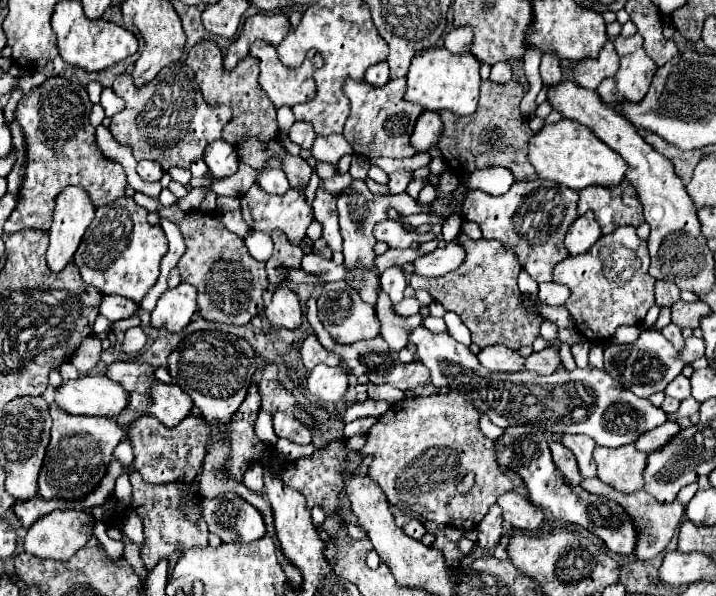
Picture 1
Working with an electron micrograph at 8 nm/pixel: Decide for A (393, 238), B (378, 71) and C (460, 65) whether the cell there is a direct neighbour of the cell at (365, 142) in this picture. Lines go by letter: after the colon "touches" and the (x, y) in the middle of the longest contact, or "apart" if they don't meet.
A: apart
B: touches (375, 85)
C: touches (407, 100)

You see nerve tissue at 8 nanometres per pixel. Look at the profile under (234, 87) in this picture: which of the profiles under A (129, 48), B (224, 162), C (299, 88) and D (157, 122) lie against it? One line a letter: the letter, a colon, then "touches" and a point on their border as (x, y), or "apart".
A: apart
B: touches (229, 143)
C: touches (259, 84)
D: touches (205, 100)

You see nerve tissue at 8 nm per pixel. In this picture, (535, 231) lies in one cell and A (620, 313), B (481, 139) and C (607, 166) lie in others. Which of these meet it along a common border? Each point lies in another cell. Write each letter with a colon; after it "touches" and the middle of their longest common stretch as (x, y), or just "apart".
A: touches (557, 264)
B: touches (526, 178)
C: touches (557, 183)

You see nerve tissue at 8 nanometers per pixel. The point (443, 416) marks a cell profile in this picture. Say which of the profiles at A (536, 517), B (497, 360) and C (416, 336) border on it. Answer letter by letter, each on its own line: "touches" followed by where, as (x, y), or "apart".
A: touches (501, 494)
B: apart
C: touches (467, 399)

